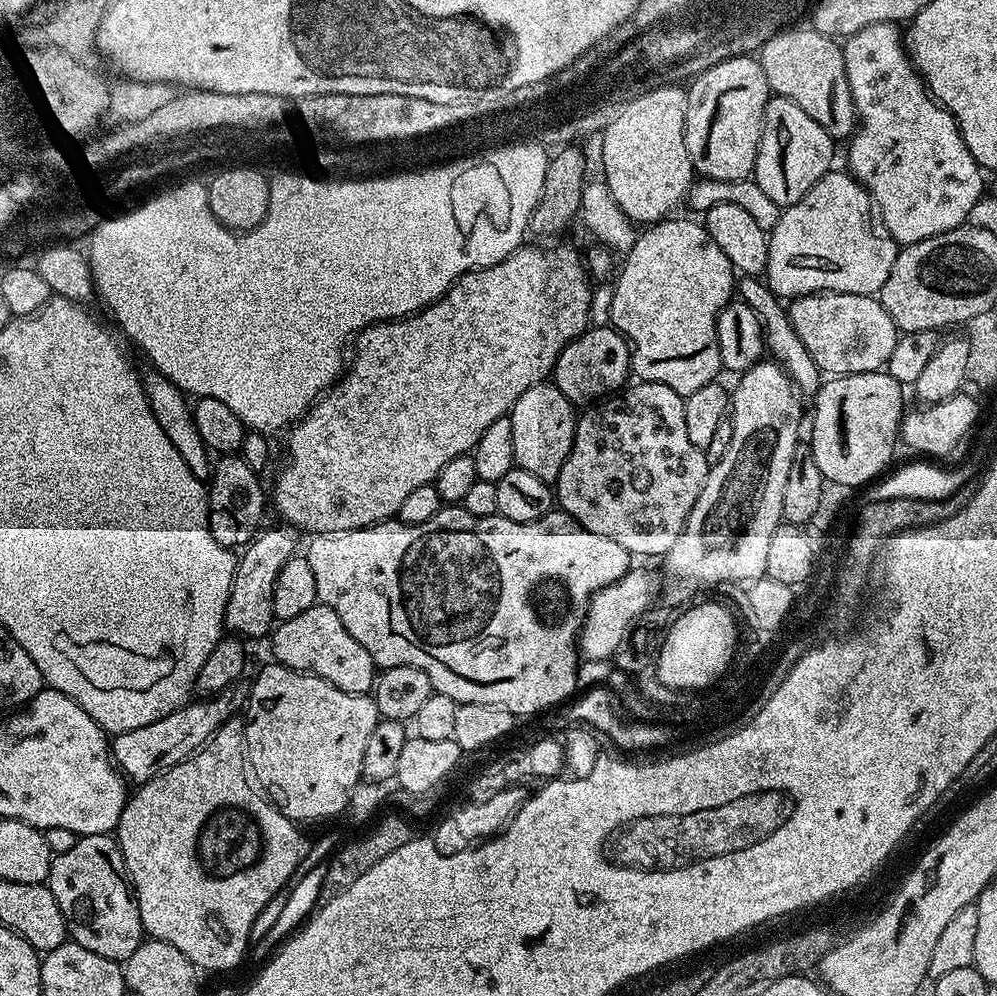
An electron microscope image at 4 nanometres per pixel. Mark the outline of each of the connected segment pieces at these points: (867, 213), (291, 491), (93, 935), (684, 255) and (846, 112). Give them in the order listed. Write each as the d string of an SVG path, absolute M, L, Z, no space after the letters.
M828 171L801 200L787 205L771 230L766 283L775 296L795 298L813 292L876 296L890 278L898 251L896 241L876 233L874 205L868 191L855 176L836 171Z
M525 243L523 246L514 249L510 255L502 262L498 262L492 268L478 268L475 272L467 272L464 276L459 276L457 280L450 285L447 292L444 293L440 299L435 300L433 304L422 309L421 312L414 312L411 316L402 316L398 320L385 320L379 324L371 324L368 328L363 328L355 337L354 348L356 344L356 353L351 353L350 363L347 365L346 371L341 375L339 381L332 385L295 424L291 425L288 436L288 461L284 464L284 469L280 472L280 477L276 480L276 485L270 488L270 504L276 507L276 512L281 516L285 525L291 526L293 529L301 530L305 528L308 534L315 534L317 532L333 532L334 530L350 530L352 528L369 528L371 524L378 524L382 520L393 519L399 513L402 501L408 497L414 490L418 490L418 486L426 486L433 483L438 474L438 470L442 470L442 466L446 466L446 462L450 462L450 458L458 458L459 456L466 456L471 453L472 449L476 447L478 438L482 438L482 434L486 434L486 430L493 422L498 422L498 418L509 415L514 406L514 402L518 402L518 398L522 398L522 394L526 394L526 390L530 390L530 386L535 384L545 383L553 375L558 358L562 354L564 347L572 340L577 340L580 335L587 332L590 327L588 321L588 311L592 308L592 288L588 285L590 280L589 269L585 265L585 257L579 252L576 253L574 249L568 244L560 244L557 248L539 248L536 244Z
M94 834L77 838L73 848L66 850L66 854L53 855L46 883L66 918L69 937L78 946L86 946L86 950L91 950L93 954L102 954L102 958L123 962L144 943L146 933L144 924L140 921L136 894L132 891L132 881L128 879L120 843L115 835Z
M669 218L645 227L637 235L634 246L623 257L624 269L616 276L612 301L608 304L611 327L628 342L630 372L637 381L670 386L682 397L702 390L721 375L722 365L718 350L716 323L718 314L733 299L738 276L730 258L722 254L718 242L710 238L703 223Z
M792 26L779 31L760 48L758 59L766 74L766 82L775 95L784 96L790 102L802 106L802 110L806 110L806 114L810 114L810 118L814 118L814 122L818 122L818 126L822 126L822 130L826 130L826 134L830 134L833 141L847 141L855 132L858 121L854 98L850 94L850 82L846 78L844 49L833 37L815 32L810 26L800 27Z

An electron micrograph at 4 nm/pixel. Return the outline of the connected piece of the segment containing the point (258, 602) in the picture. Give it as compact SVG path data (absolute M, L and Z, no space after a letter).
M265 527L252 543L239 553L234 582L230 586L230 598L226 602L226 614L224 615L225 629L237 637L267 637L274 627L272 603L274 602L276 580L288 559L297 555L298 552L298 548L296 548L297 533L291 527L279 527Z

